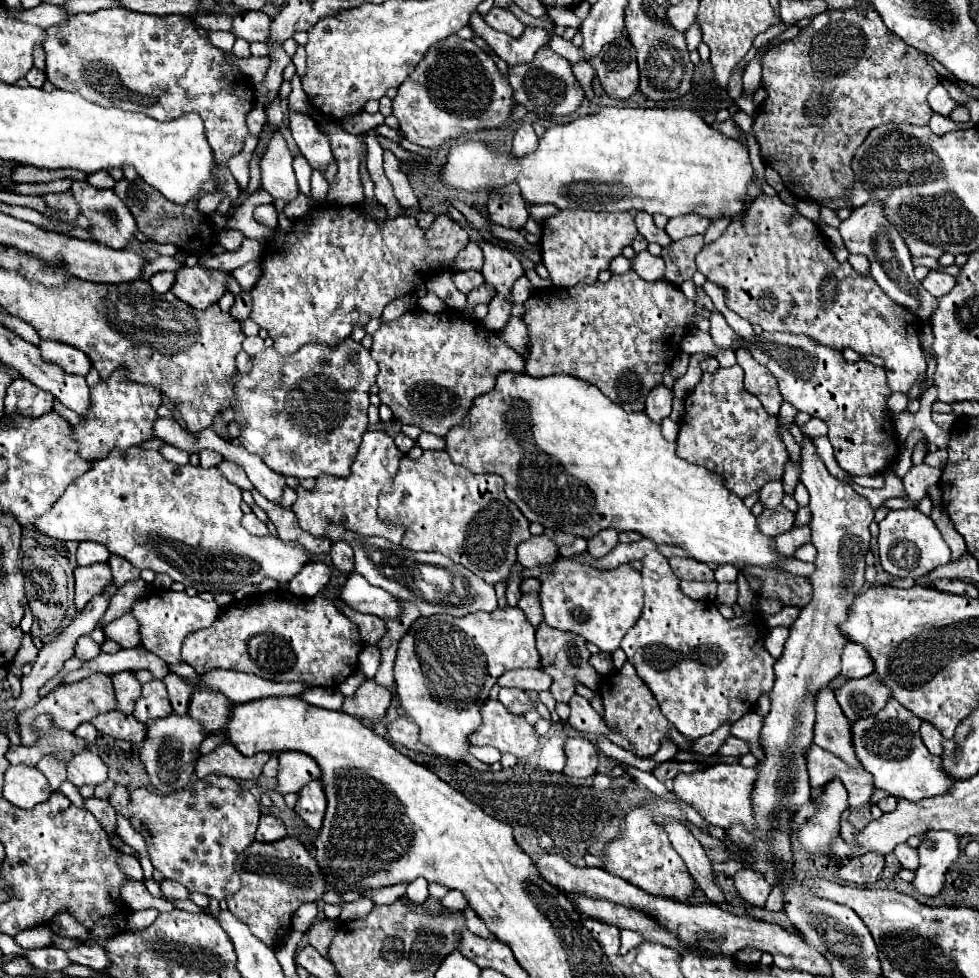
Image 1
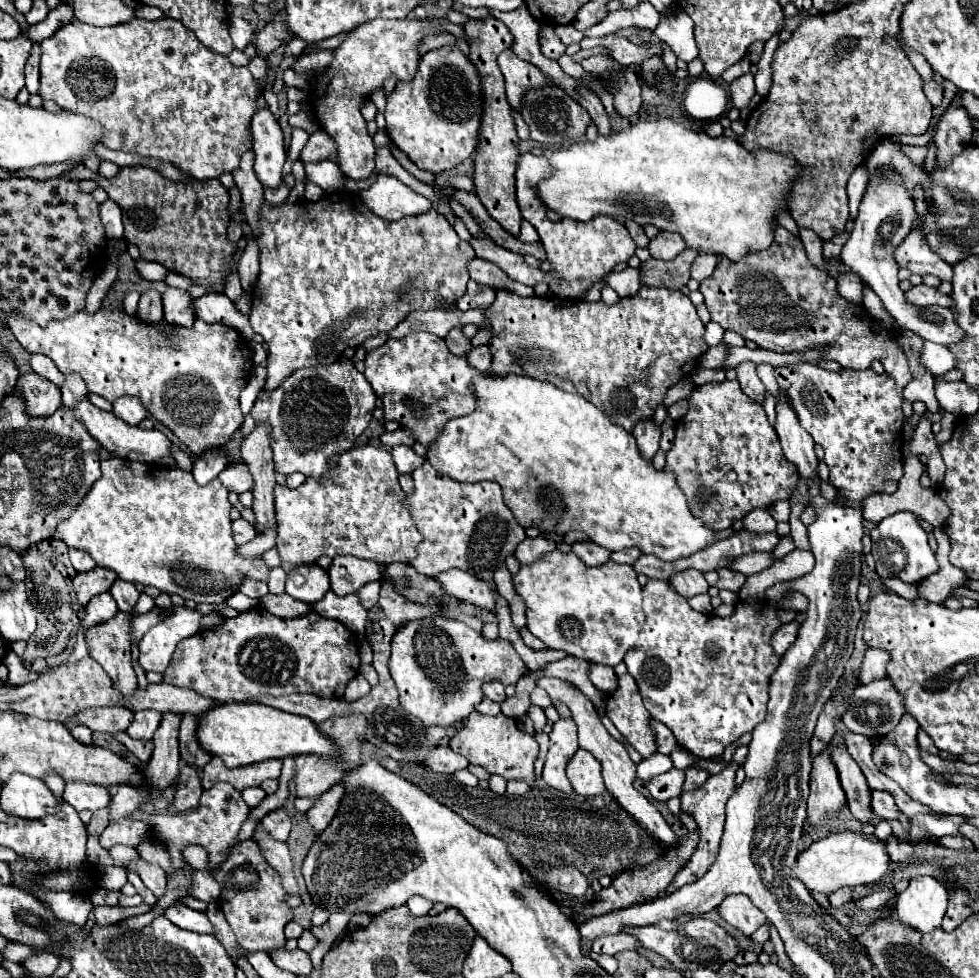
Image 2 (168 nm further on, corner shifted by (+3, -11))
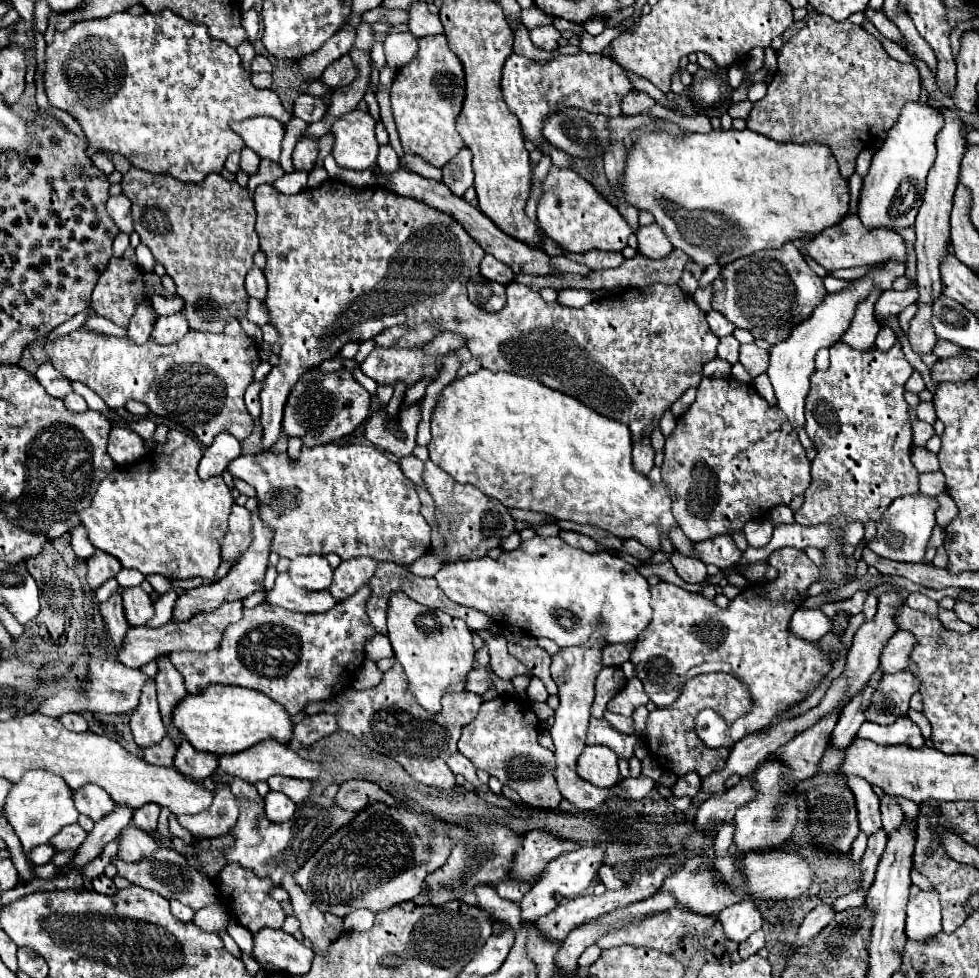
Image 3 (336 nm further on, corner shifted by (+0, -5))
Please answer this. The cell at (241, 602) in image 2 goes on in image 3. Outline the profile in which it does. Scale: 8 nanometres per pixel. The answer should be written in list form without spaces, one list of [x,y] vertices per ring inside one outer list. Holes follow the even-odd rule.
[[[231,601],[221,605],[217,611],[213,613],[199,613],[195,617],[191,617],[189,621],[181,621],[181,623],[165,623],[159,629],[151,629],[151,627],[131,627],[123,639],[123,647],[117,649],[117,659],[133,669],[143,667],[149,661],[155,661],[155,657],[163,655],[163,653],[171,653],[171,651],[197,651],[197,653],[207,653],[211,649],[217,649],[221,645],[223,633],[227,629],[227,625],[239,621],[241,615],[241,601]]]

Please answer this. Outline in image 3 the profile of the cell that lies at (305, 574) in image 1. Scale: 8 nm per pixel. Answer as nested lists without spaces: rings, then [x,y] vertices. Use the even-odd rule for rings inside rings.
[[[307,555],[307,557],[297,557],[291,563],[289,577],[299,587],[305,587],[305,589],[311,589],[311,591],[321,591],[321,589],[329,589],[333,569],[329,567],[325,557]]]

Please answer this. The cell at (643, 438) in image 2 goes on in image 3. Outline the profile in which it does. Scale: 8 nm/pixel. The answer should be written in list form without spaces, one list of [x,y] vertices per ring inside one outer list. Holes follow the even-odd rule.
[[[645,439],[643,443],[633,445],[633,469],[637,473],[649,475],[649,471],[653,469],[653,459],[655,459],[655,453],[651,449],[649,439]]]

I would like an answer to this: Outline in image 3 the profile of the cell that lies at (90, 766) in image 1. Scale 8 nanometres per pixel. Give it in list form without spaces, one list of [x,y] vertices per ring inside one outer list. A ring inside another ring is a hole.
[[[85,785],[85,789],[79,789],[73,793],[73,799],[75,799],[77,811],[87,815],[95,823],[115,809],[113,799],[97,785]]]

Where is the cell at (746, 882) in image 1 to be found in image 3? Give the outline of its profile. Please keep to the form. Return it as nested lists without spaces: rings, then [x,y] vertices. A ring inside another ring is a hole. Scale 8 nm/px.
[[[753,901],[735,903],[719,913],[719,921],[723,925],[723,933],[729,941],[743,943],[751,933],[761,929],[763,919]]]

